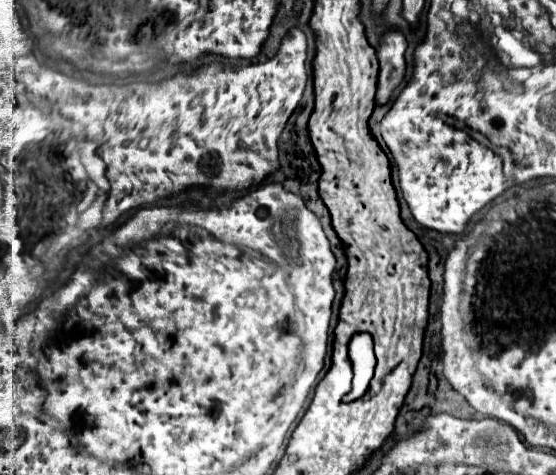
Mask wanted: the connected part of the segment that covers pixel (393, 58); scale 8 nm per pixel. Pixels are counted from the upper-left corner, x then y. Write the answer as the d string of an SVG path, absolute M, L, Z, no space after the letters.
M391 29L383 35L381 39L381 45L377 49L377 59L379 59L379 89L377 89L377 95L375 95L375 101L377 105L385 105L393 91L399 87L399 83L403 81L405 77L405 59L403 59L403 53L405 53L405 37Z

